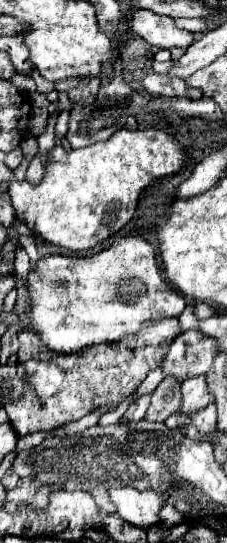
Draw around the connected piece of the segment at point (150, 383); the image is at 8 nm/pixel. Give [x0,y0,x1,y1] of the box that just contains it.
[134,368,164,398]

